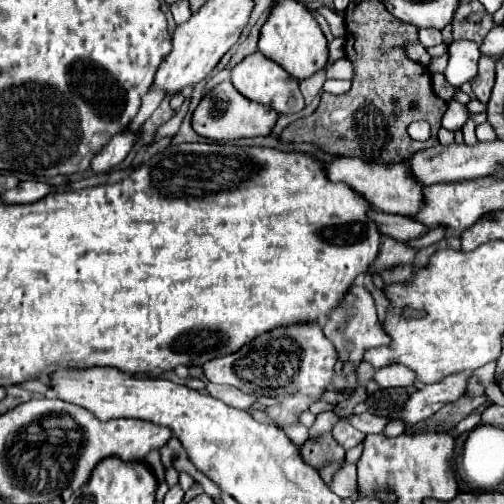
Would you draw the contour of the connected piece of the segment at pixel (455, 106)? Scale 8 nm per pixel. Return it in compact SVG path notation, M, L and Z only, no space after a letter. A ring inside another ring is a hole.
M456 100L448 101L448 107L446 113L444 113L444 119L442 119L442 125L450 131L456 131L461 129L468 119L469 111L467 107Z

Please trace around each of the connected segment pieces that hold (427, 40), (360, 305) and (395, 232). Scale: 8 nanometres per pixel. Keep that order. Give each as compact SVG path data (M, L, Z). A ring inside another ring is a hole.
M418 29L418 37L420 37L420 43L424 47L440 45L442 43L442 35L440 35L438 29Z
M354 285L344 303L332 313L332 317L328 319L328 323L324 325L324 335L332 341L338 359L344 365L352 365L358 367L364 361L364 353L372 347L382 347L382 345L390 345L390 335L384 331L384 327L380 325L378 317L376 317L376 307L374 307L374 299L370 295L370 291L366 287L358 287Z
M380 211L370 213L370 217L374 217L374 221L378 221L378 227L384 235L394 237L396 241L412 241L412 239L418 239L424 233L428 233L428 227L424 223L414 221L410 217L380 213Z

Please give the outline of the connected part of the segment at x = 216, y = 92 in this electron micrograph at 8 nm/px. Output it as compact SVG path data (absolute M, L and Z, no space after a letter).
M224 81L210 89L202 101L198 103L196 111L192 113L192 129L212 141L226 141L226 139L240 139L240 137L258 137L270 135L272 127L276 125L278 113L270 105L260 105L246 99L230 81Z

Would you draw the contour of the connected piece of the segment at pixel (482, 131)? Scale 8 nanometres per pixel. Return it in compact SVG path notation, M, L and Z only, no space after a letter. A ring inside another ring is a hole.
M486 121L486 123L482 123L482 125L476 127L476 137L478 137L480 141L494 141L494 139L496 139L496 131L494 131L494 127Z

